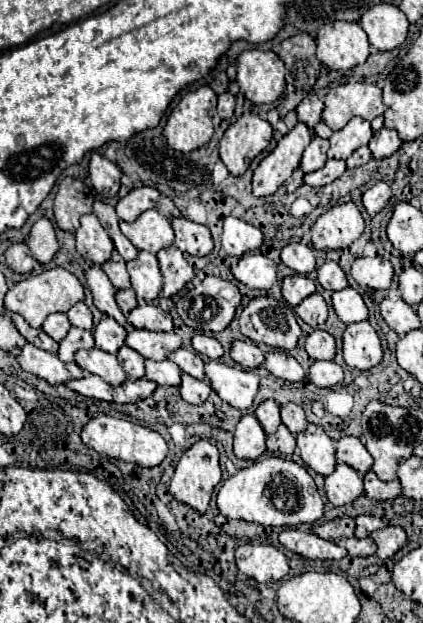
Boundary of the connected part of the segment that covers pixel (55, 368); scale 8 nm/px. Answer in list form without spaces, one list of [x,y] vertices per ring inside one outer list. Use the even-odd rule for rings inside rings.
[[[27,343],[21,353],[17,355],[17,361],[23,371],[29,371],[53,385],[57,383],[67,383],[69,379],[79,379],[83,377],[83,369],[73,361],[73,363],[63,363],[55,353],[47,353],[33,343]]]

